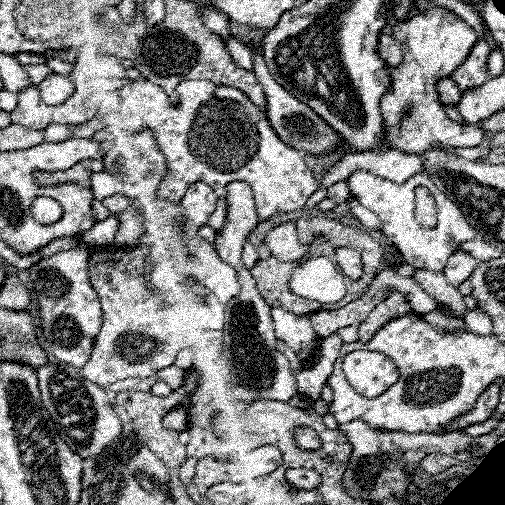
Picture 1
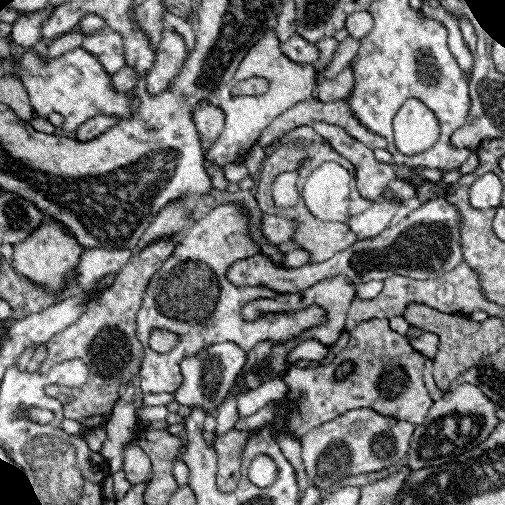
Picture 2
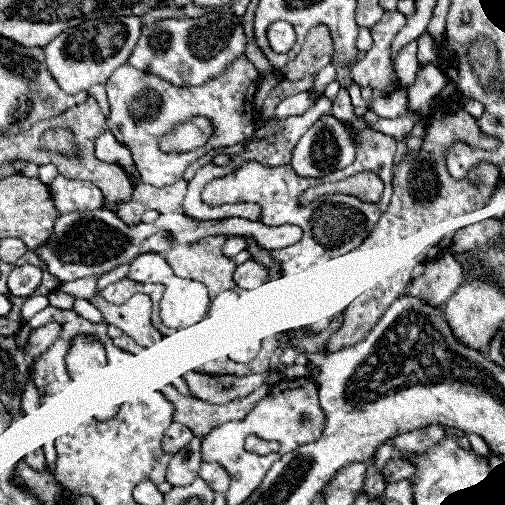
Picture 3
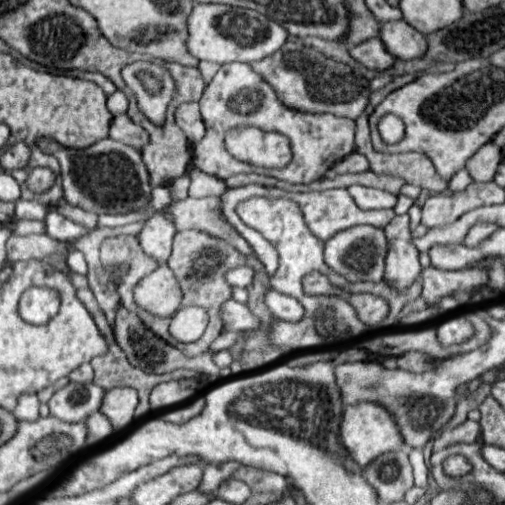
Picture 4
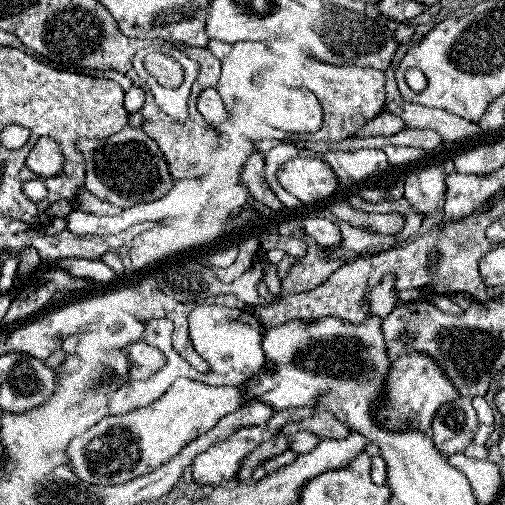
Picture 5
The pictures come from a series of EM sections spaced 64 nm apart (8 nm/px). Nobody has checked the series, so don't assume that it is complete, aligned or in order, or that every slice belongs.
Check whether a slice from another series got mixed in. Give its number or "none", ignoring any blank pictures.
none

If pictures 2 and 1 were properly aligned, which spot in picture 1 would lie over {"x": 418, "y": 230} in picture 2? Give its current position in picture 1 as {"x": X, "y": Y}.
{"x": 269, "y": 367}

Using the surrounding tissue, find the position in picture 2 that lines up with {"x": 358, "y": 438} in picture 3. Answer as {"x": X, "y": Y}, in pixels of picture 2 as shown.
{"x": 156, "y": 112}

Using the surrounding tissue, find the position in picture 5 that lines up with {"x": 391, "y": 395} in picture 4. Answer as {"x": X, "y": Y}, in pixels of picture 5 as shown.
{"x": 446, "y": 337}

